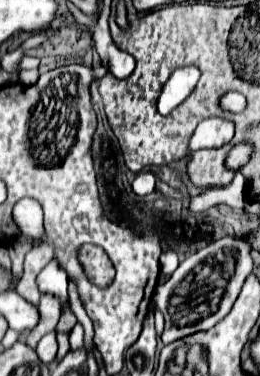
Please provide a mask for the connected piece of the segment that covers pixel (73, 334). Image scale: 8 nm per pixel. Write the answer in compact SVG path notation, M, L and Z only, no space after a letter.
M77 322L70 331L69 341L72 351L84 347L84 328L81 323Z

